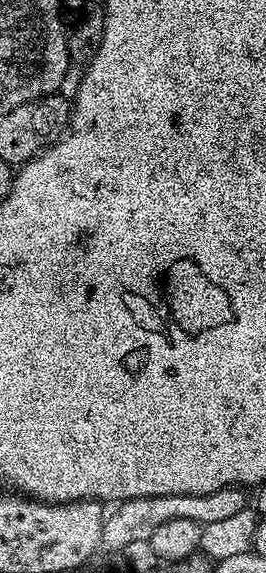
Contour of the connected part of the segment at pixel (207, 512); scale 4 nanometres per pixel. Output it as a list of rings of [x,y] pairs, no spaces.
[[[229,486],[204,496],[181,494],[180,496],[152,496],[151,498],[133,498],[127,502],[115,505],[114,514],[118,518],[103,521],[102,542],[105,545],[121,548],[124,544],[132,544],[136,540],[150,541],[155,526],[164,524],[168,520],[192,520],[197,526],[206,527],[208,524],[218,523],[236,512],[247,509],[248,494],[242,488]]]

